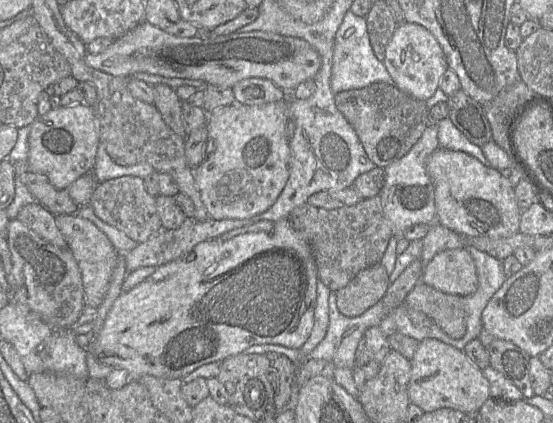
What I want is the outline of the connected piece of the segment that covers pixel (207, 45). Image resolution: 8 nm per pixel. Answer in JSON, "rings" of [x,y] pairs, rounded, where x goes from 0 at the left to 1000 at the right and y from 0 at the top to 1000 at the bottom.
{"rings":[[[259,50],[177,128],[154,132],[157,156],[204,180],[241,182],[260,170],[300,184],[338,184],[420,208],[439,187],[467,182],[528,215],[573,175],[580,139],[552,95],[479,73],[423,76],[410,83],[322,87]]]}

